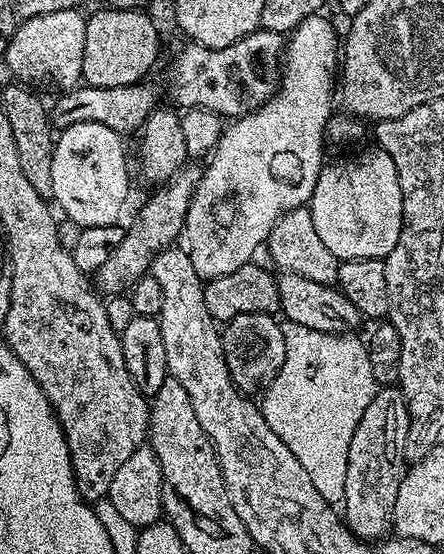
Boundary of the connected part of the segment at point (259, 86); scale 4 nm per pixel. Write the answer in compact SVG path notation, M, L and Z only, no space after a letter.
M259 29L224 49L186 46L170 71L170 95L179 108L199 107L223 117L246 115L263 107L280 82L284 39L279 32Z

